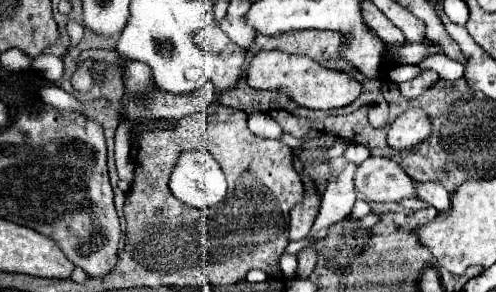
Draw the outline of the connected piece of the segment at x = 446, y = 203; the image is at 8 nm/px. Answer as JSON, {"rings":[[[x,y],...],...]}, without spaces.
{"rings":[[[416,182],[418,184],[418,198],[428,202],[430,206],[434,206],[438,212],[448,214],[448,210],[452,210],[452,200],[446,194],[444,186],[436,184],[436,182]]]}

